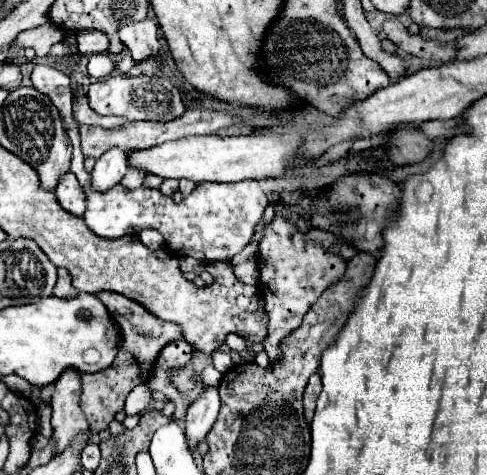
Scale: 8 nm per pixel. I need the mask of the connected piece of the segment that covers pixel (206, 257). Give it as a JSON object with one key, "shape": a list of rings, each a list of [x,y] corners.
{"shape":[[[238,181],[198,183],[180,203],[174,203],[172,197],[162,195],[158,189],[126,189],[116,185],[108,193],[90,189],[86,193],[86,203],[86,225],[104,239],[120,239],[126,235],[138,235],[144,229],[156,229],[166,239],[168,249],[180,257],[194,257],[198,261],[230,261],[252,241],[254,227],[260,221],[268,199],[258,181]]]}

